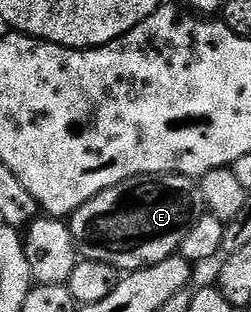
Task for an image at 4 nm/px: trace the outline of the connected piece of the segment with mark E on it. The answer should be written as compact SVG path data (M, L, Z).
M138 175L127 179L102 193L98 193L86 205L82 205L67 220L74 237L80 259L102 261L115 271L127 273L166 261L179 252L182 237L190 233L194 221L202 214L200 189L195 178L186 175Z

